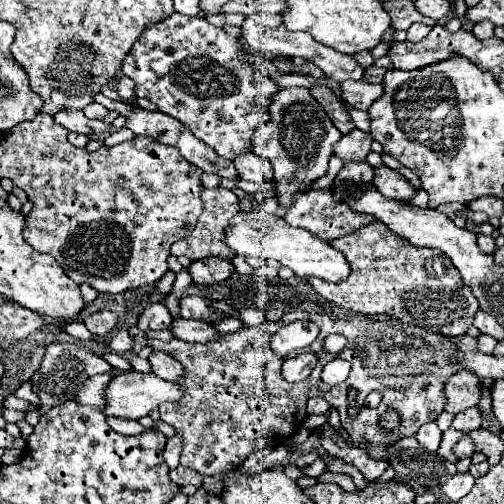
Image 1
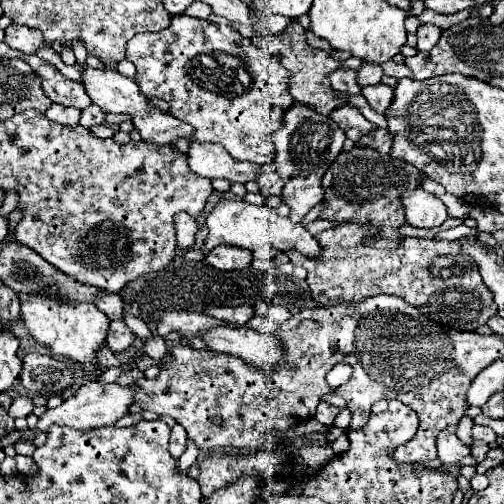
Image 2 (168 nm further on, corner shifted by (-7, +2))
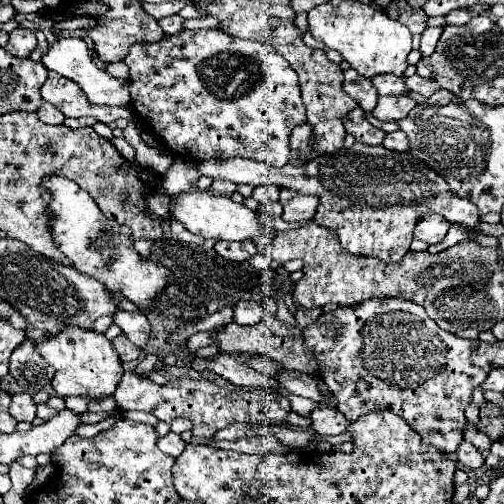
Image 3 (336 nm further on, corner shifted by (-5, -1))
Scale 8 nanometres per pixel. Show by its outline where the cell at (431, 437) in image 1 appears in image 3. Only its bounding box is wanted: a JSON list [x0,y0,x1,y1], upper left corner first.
[456,443,484,469]

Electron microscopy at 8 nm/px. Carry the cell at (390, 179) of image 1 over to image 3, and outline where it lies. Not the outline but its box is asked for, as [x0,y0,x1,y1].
[414,211,450,245]

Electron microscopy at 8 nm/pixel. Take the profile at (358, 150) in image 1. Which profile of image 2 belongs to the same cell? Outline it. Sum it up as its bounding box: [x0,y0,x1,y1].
[358,128,394,154]

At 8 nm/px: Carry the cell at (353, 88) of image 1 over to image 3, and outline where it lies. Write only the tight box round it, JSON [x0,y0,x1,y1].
[372,95,416,121]

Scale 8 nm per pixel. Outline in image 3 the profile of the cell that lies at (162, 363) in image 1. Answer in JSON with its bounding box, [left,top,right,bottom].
[114,311,150,347]

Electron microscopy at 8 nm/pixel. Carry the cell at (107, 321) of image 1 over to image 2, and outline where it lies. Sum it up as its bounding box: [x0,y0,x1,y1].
[108,320,134,354]

